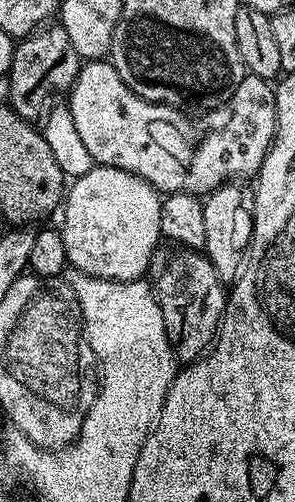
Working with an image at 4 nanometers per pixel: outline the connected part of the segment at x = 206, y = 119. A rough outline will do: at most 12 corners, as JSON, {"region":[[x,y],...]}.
{"region":[[108,60],[67,98],[94,162],[164,196],[259,175],[273,83],[245,73],[189,116],[147,102]]}

